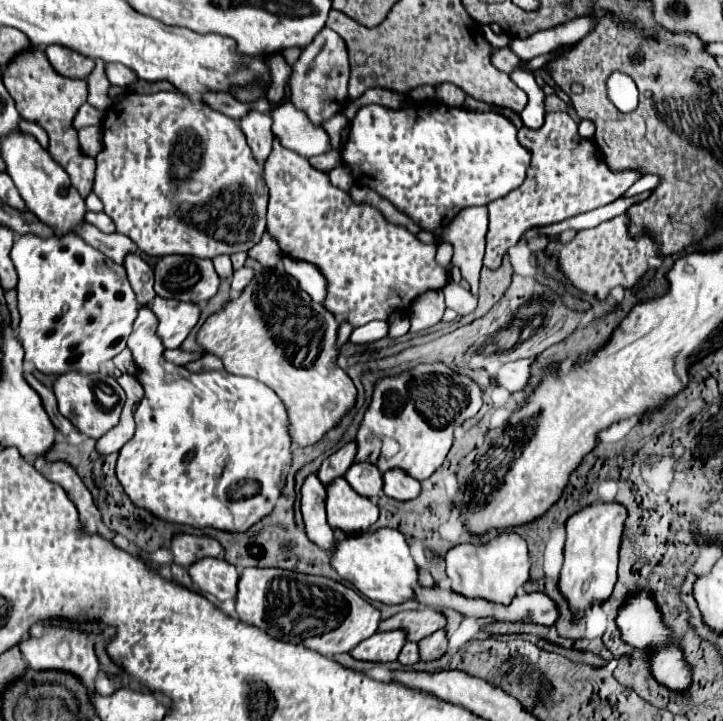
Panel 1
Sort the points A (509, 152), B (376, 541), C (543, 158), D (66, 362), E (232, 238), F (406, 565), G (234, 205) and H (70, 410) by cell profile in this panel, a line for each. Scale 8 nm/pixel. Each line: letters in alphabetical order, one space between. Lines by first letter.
A
B F
C
D
E G
H

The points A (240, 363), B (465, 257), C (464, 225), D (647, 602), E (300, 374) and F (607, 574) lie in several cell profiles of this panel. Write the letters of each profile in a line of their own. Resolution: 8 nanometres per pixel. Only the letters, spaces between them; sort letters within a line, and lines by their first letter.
A E
B C
D
F

